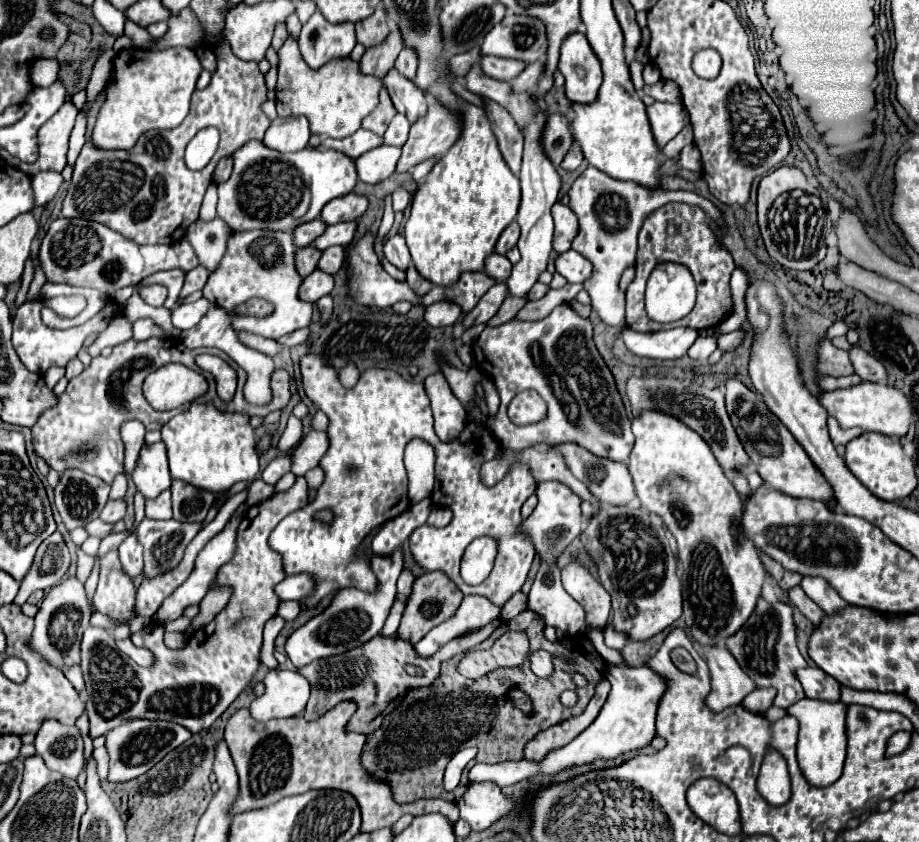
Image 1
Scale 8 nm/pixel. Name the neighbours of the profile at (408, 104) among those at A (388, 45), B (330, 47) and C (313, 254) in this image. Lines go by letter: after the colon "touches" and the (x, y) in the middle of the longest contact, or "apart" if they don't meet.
A: touches (387, 71)
B: apart
C: apart

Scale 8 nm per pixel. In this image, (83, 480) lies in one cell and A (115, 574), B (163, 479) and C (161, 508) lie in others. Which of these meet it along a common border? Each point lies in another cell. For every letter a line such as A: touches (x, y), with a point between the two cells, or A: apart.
A: apart
B: apart
C: apart

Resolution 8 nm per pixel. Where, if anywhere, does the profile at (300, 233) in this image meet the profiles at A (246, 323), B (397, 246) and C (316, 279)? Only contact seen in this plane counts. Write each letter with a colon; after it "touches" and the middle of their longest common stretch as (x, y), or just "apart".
A: touches (294, 240)
B: apart
C: apart

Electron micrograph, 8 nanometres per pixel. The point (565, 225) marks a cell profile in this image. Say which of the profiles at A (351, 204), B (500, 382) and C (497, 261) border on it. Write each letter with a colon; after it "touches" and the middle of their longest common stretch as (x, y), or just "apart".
A: apart
B: apart
C: apart

